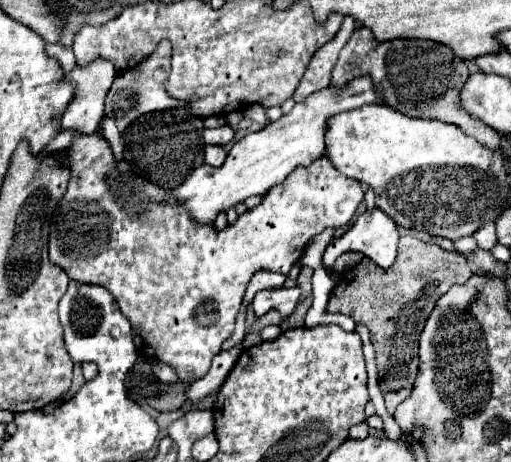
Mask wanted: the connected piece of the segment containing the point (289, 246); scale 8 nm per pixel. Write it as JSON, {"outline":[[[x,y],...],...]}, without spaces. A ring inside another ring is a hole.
{"outline":[[[100,134],[76,138],[68,148],[56,152],[54,158],[70,168],[70,182],[52,214],[50,262],[60,266],[74,282],[104,286],[118,302],[120,312],[130,320],[138,352],[170,364],[182,382],[194,382],[208,372],[222,342],[234,332],[234,320],[250,278],[258,270],[272,268],[288,276],[308,242],[326,228],[346,226],[364,200],[362,184],[332,170],[328,158],[322,156],[306,168],[292,170],[284,182],[268,190],[260,206],[246,210],[224,230],[216,230],[214,222],[200,226],[170,190],[130,172],[124,160],[112,156],[110,144]]]}

